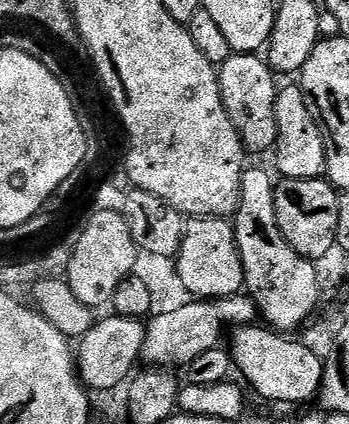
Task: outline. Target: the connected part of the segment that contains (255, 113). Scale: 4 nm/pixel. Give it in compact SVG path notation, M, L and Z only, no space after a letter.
M232 53L218 69L219 89L223 108L230 116L242 139L243 147L252 155L270 151L277 138L275 104L278 85L275 74L266 59L256 53Z

